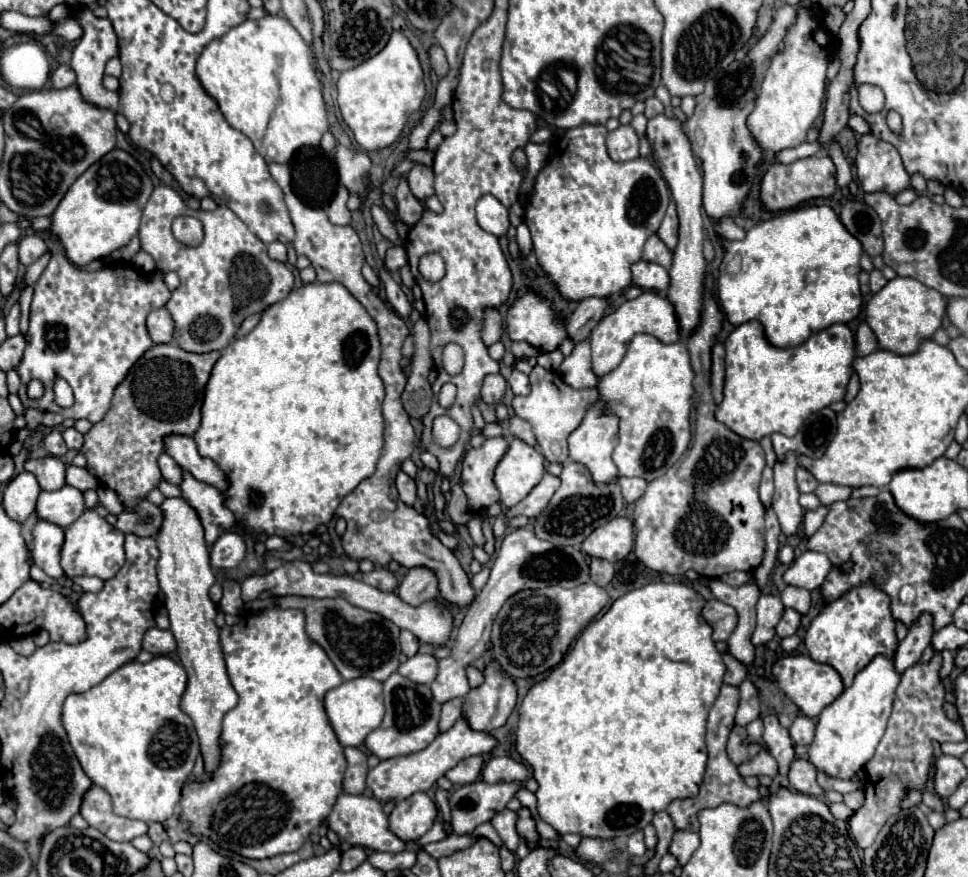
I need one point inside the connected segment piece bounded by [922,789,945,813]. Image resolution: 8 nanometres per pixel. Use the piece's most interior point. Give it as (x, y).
(934, 802)

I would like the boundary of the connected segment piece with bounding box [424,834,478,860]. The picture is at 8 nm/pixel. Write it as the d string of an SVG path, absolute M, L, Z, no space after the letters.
M450 834L446 840L440 840L440 842L424 846L424 850L438 860L442 856L454 854L456 850L464 850L464 848L472 846L476 840L478 840L478 836L472 836L472 834L466 834L466 836L454 836L454 834Z

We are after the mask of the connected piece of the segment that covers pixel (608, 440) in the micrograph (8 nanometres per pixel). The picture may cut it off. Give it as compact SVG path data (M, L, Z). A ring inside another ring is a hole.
M596 402L588 414L584 416L582 424L570 434L568 438L568 448L570 448L570 460L572 462L580 462L582 466L588 468L588 472L592 474L592 480L596 484L604 484L604 482L614 482L618 480L618 468L612 462L612 450L618 442L618 418L612 416L604 416L602 412L602 402Z

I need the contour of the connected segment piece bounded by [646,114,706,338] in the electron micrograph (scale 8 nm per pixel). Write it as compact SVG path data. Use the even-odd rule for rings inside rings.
M658 114L648 120L646 138L652 146L654 158L660 162L660 172L670 186L672 198L676 202L676 212L680 220L680 238L674 250L674 262L668 270L670 286L666 290L666 298L676 306L676 318L680 318L680 334L688 338L692 334L692 326L700 322L700 310L704 304L704 280L706 280L706 260L702 256L702 242L704 242L704 218L702 218L702 174L696 168L690 142L682 130L680 120L666 118Z

